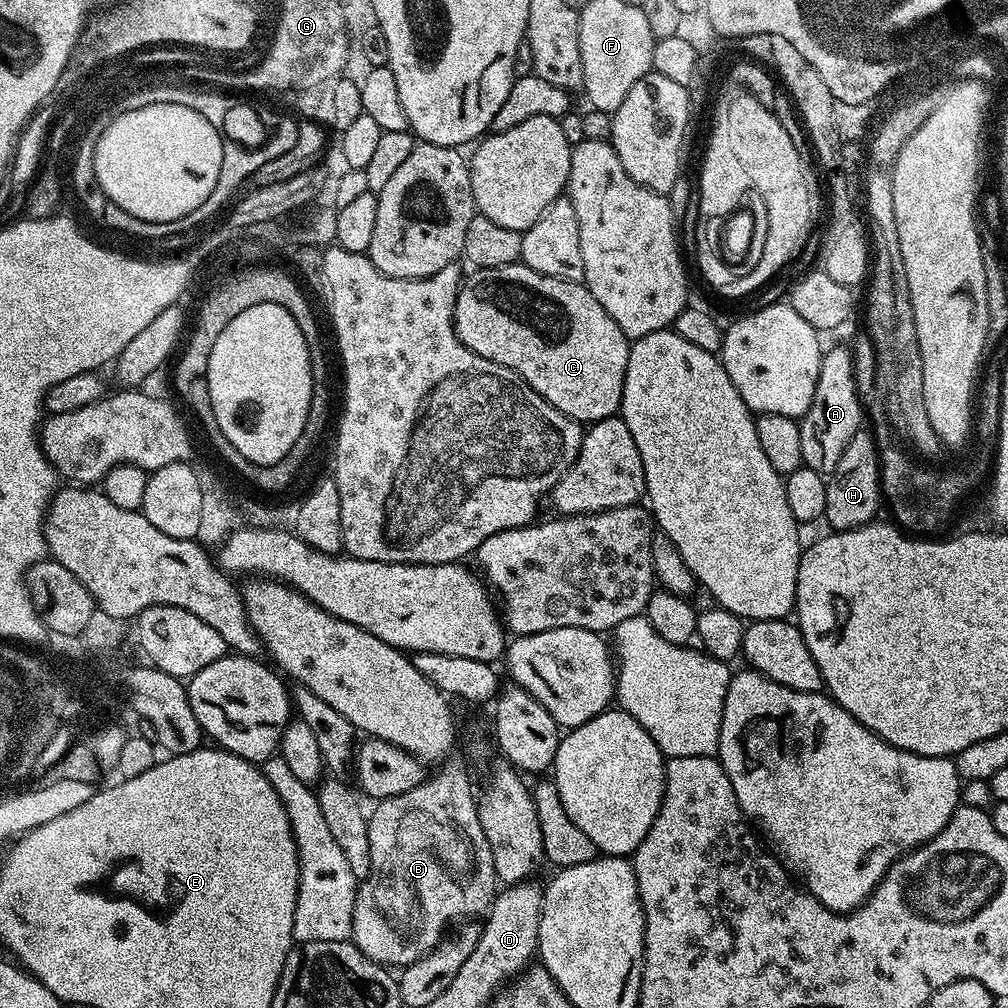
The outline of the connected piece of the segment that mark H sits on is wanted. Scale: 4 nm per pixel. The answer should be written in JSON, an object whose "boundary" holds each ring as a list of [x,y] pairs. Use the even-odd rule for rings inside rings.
{"boundary":[[[861,430],[850,438],[838,466],[827,477],[826,510],[823,519],[828,520],[828,528],[837,532],[849,532],[877,519],[876,511],[882,508],[880,490],[880,450],[876,447],[876,437],[871,431]]]}

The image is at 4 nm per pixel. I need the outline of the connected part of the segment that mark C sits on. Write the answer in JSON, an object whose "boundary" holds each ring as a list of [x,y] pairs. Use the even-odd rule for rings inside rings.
{"boundary":[[[522,262],[510,266],[498,266],[497,268],[478,268],[469,271],[469,273],[469,276],[467,273],[463,277],[460,293],[456,295],[454,318],[452,319],[456,324],[458,338],[465,346],[474,350],[474,354],[478,354],[490,362],[498,362],[502,366],[514,370],[535,392],[542,394],[542,398],[546,398],[546,402],[550,402],[550,406],[562,410],[562,414],[566,414],[570,419],[580,421],[581,425],[591,426],[597,420],[605,420],[607,416],[614,416],[619,413],[630,341],[627,336],[622,334],[618,322],[614,322],[614,318],[610,318],[610,314],[606,314],[606,310],[602,310],[602,302],[598,302],[598,298],[594,298],[594,294],[590,294],[587,284],[583,282],[575,284],[562,278],[550,278],[546,274],[538,274],[538,270],[530,270]]]}

